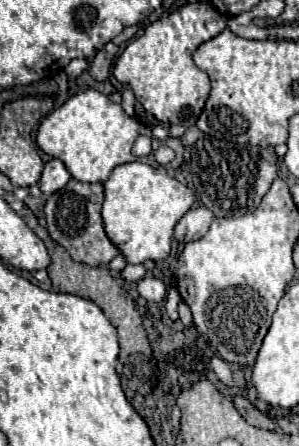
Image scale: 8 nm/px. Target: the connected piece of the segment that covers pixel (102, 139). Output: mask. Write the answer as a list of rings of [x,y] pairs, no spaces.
[[[86,89],[44,117],[36,133],[36,143],[46,155],[60,159],[74,179],[82,183],[104,183],[114,167],[136,159],[132,145],[140,135],[152,133],[134,117],[128,117],[124,109],[104,93]]]

